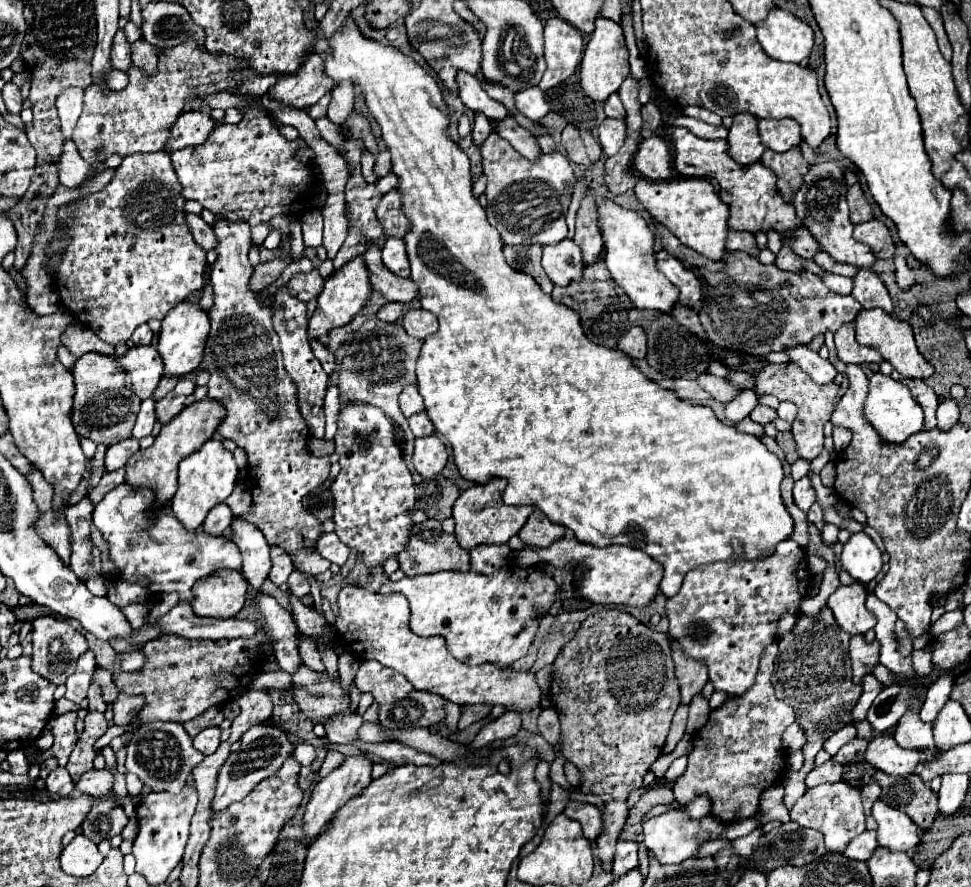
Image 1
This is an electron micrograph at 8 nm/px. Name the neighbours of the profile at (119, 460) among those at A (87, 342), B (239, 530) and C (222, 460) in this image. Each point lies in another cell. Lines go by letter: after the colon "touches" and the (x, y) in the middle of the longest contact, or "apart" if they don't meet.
A: apart
B: apart
C: apart

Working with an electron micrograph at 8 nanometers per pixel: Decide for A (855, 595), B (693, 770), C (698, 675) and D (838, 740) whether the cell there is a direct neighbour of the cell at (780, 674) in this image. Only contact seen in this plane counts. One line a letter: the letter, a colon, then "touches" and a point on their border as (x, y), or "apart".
A: touches (837, 622)
B: touches (773, 685)
C: apart
D: touches (836, 731)

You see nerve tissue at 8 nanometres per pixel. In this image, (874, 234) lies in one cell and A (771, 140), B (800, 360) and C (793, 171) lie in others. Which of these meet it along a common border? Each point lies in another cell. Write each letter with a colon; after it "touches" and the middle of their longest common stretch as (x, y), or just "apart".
A: apart
B: apart
C: apart

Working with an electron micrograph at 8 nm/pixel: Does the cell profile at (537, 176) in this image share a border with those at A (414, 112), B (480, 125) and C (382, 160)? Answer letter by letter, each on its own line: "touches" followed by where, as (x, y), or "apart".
A: touches (494, 227)
B: touches (485, 138)
C: apart

